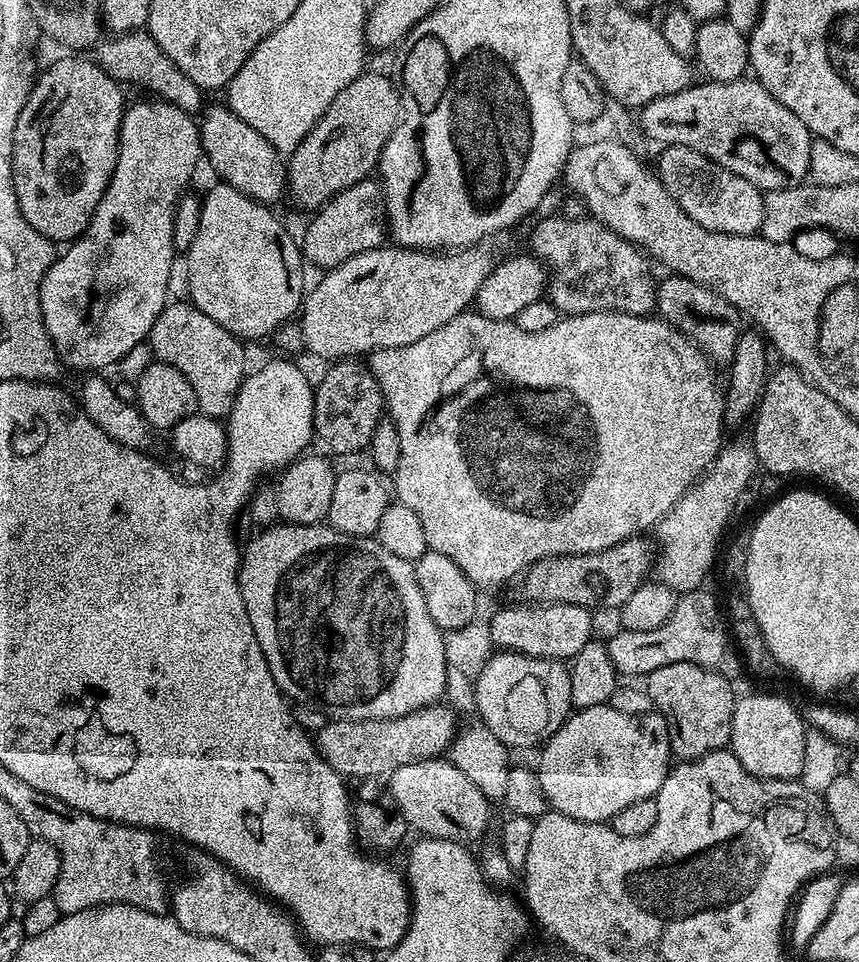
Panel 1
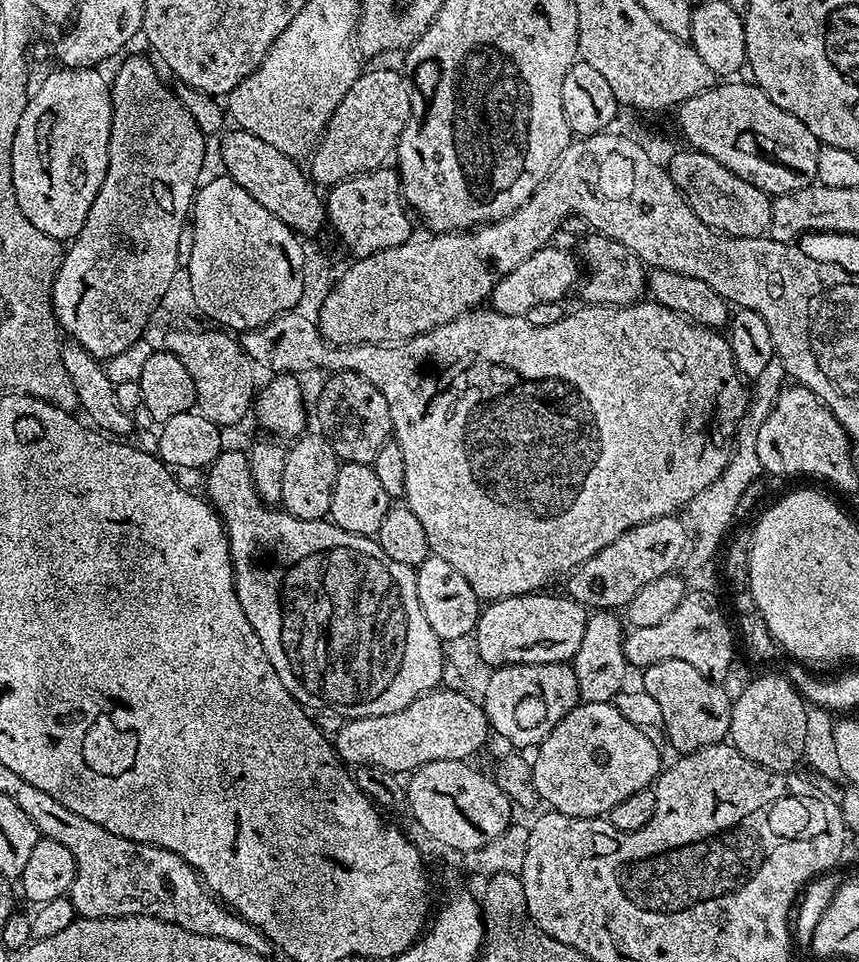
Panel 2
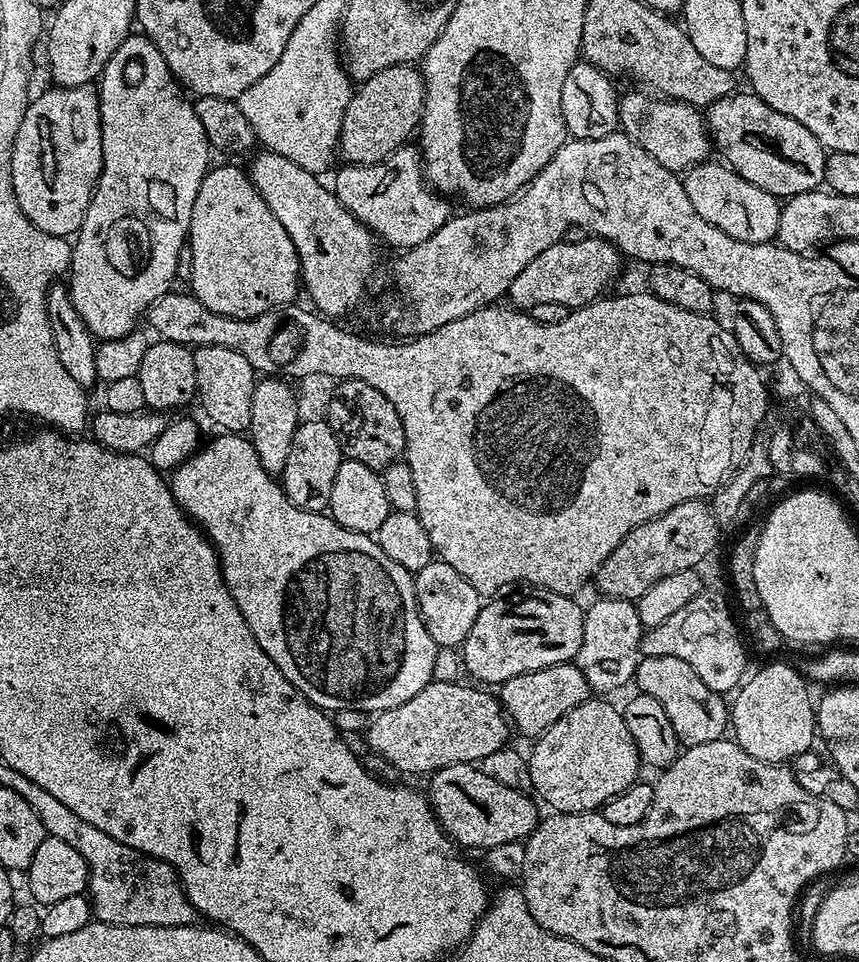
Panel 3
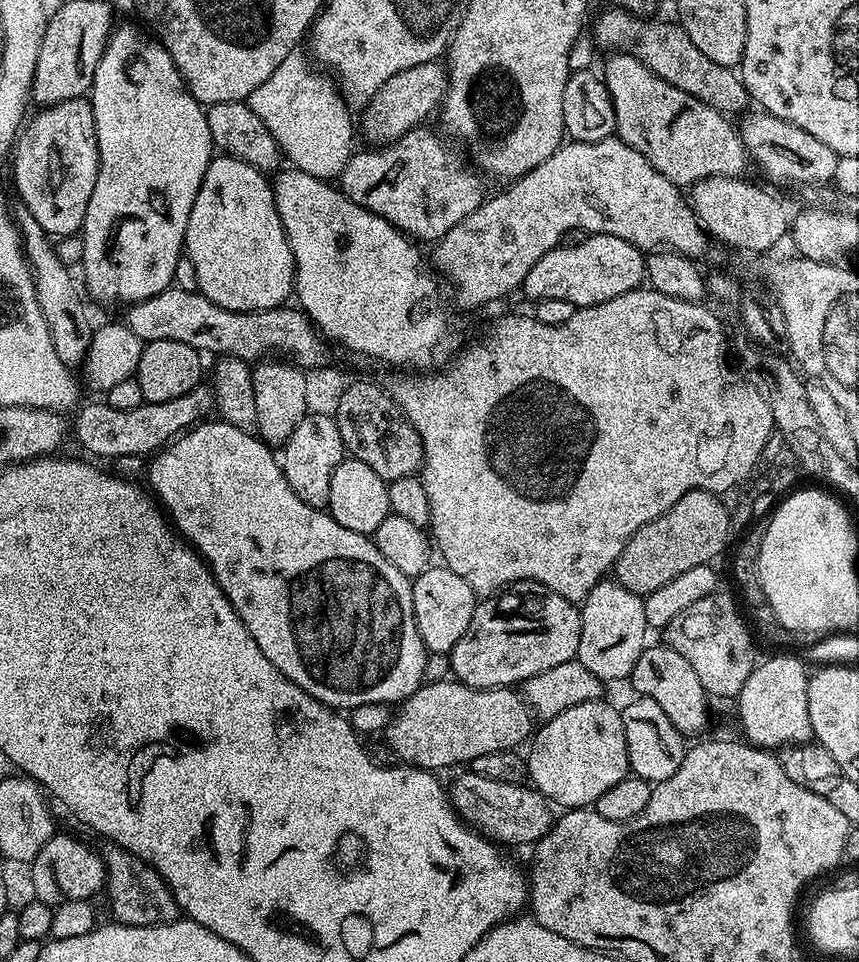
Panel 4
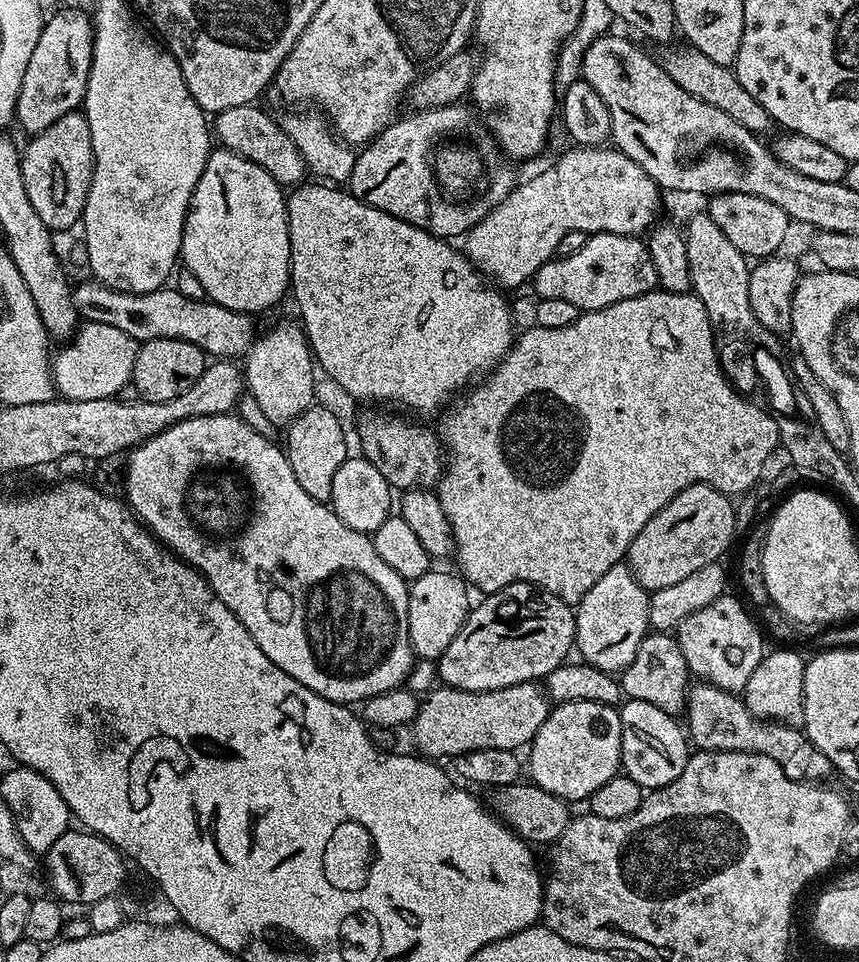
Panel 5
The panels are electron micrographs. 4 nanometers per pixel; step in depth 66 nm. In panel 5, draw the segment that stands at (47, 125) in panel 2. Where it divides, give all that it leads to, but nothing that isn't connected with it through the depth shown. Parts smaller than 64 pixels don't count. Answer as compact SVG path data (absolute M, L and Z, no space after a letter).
M83 111L71 112L29 140L32 141L28 145L23 145L20 161L22 182L26 182L26 195L34 205L34 211L53 230L72 228L75 224L77 227L92 185L92 139L88 119Z

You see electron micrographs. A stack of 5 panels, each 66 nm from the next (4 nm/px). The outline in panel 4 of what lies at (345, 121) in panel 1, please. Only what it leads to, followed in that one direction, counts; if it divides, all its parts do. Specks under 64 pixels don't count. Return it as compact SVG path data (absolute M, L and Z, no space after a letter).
M431 60L410 66L410 70L402 70L402 74L394 74L394 78L385 82L362 110L364 132L368 135L369 145L392 144L412 128L421 127L427 121L424 119L443 105L445 91L446 68L443 63Z

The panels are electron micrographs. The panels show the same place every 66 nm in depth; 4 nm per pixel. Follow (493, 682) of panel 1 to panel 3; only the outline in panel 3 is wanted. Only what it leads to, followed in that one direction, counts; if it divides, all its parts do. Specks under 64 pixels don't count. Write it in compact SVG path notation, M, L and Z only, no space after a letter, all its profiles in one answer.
M572 662L518 674L498 688L498 699L504 707L504 715L508 717L511 727L515 731L517 728L522 735L529 738L542 735L547 728L554 726L554 722L558 722L558 718L562 718L578 705L585 704L589 698L590 689L586 678L582 670L578 670Z

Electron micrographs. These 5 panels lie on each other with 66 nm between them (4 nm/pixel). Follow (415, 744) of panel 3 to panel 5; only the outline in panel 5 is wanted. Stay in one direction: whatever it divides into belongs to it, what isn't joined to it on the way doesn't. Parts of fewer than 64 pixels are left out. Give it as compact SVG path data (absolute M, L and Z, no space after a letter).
M527 680L502 690L471 692L461 688L436 686L420 701L420 709L410 725L416 744L428 758L455 758L474 750L516 752L531 745L542 730L550 711L550 697L539 683Z

